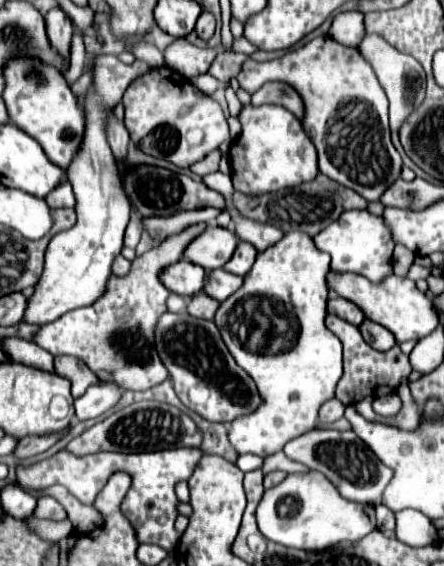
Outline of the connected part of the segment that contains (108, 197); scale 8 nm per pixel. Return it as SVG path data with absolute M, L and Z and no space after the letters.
M110 54L94 56L92 86L90 86L86 100L84 100L84 110L86 110L86 114L84 114L84 120L86 120L84 138L82 138L80 150L74 154L74 160L70 162L70 168L66 170L66 176L72 182L72 188L76 194L76 208L74 210L76 210L78 220L72 228L58 232L50 240L48 250L46 250L44 272L42 272L38 284L34 286L34 294L28 298L26 312L22 318L22 322L26 322L26 324L44 326L48 322L54 322L54 318L60 318L62 314L66 314L70 310L90 306L90 304L94 304L96 298L102 296L102 292L106 288L106 282L112 274L112 262L122 250L122 238L124 238L124 230L126 230L128 216L130 216L130 200L122 188L118 166L116 166L116 160L114 160L112 150L110 150L108 140L106 140L106 122L108 122L106 118L112 114L114 106L122 100L122 94L128 88L128 84L134 80L134 76L140 76L140 74L142 74L142 70L138 64L126 66L116 56L110 56Z

